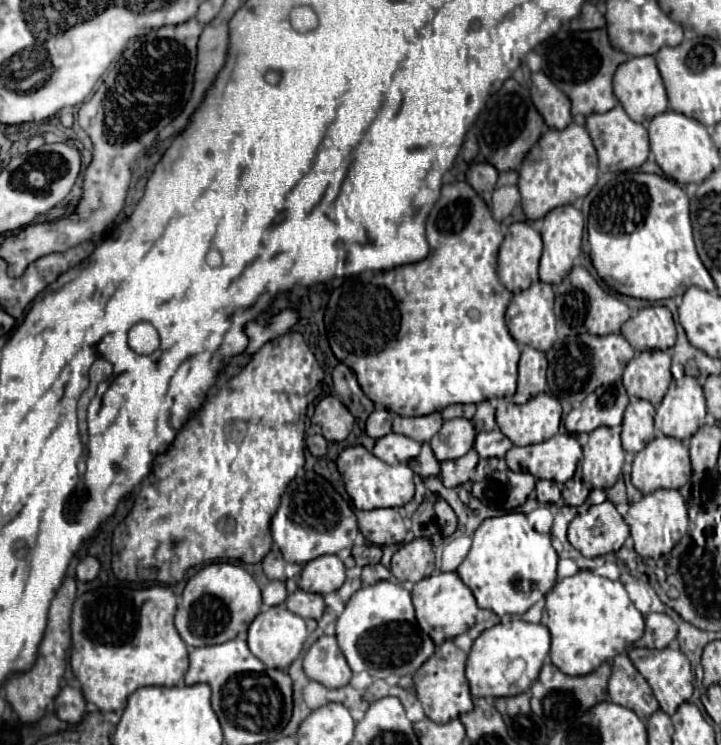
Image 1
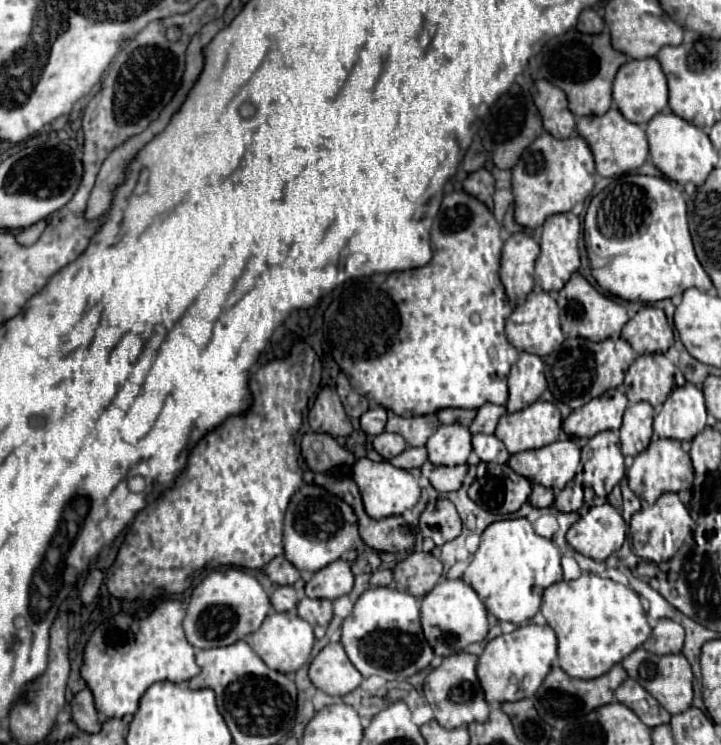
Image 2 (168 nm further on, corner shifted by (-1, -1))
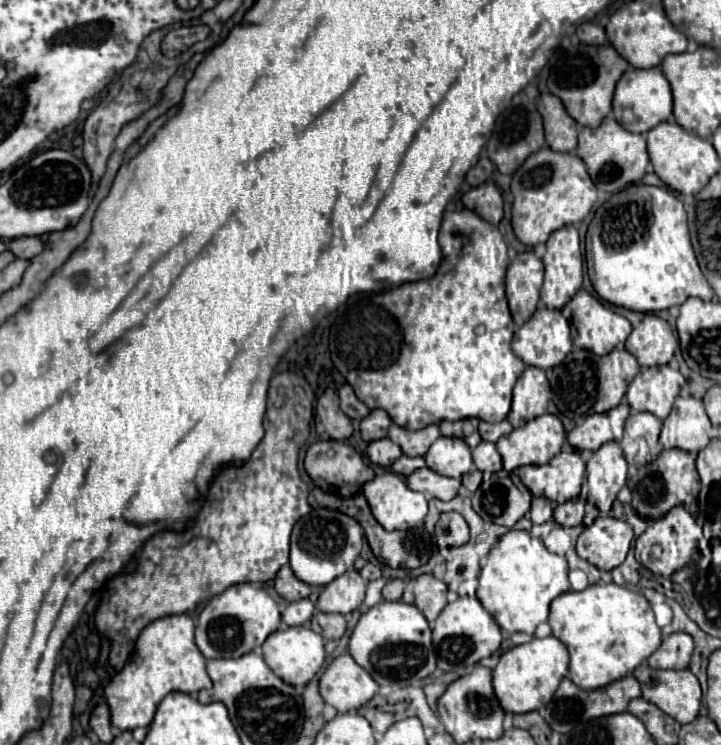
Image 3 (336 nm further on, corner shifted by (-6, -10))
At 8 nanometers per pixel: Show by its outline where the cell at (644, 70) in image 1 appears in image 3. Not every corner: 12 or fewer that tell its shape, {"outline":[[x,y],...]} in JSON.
{"outline":[[659,66],[629,68],[617,82],[613,114],[645,134],[673,114]]}

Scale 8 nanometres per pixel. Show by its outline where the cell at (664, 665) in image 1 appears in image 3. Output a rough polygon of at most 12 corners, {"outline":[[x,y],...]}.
{"outline":[[655,670],[633,676],[647,702],[681,724],[693,722],[701,686],[691,670]]}

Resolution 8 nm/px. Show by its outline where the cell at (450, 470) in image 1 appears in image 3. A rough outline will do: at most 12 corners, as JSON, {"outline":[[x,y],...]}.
{"outline":[[429,468],[407,476],[407,486],[439,500],[453,500],[461,480]]}

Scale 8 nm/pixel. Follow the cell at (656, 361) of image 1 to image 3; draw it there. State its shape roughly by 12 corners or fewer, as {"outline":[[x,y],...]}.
{"outline":[[641,368],[629,384],[635,412],[667,418],[681,372]]}

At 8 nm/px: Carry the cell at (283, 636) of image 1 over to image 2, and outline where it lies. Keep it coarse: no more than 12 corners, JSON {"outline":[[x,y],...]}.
{"outline":[[296,611],[270,613],[252,649],[274,671],[294,673],[314,631]]}

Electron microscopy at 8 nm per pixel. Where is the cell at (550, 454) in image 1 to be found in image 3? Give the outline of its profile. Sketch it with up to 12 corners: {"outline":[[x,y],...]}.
{"outline":[[561,452],[517,476],[533,496],[561,504],[579,494],[585,462]]}

